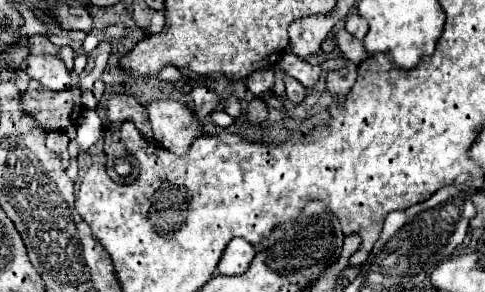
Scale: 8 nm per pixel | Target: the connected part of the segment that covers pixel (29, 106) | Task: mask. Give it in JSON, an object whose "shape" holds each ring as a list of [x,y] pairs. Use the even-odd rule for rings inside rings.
{"shape":[[[30,80],[28,92],[20,98],[22,110],[30,114],[46,132],[50,130],[64,130],[70,124],[76,124],[80,108],[80,90],[78,86],[64,90],[64,92],[52,92],[42,88],[36,80]]]}

